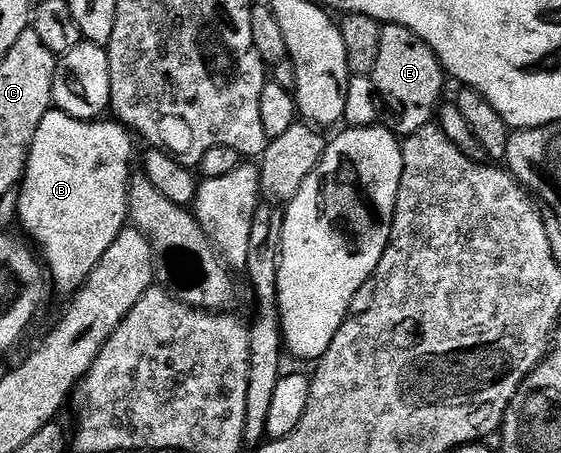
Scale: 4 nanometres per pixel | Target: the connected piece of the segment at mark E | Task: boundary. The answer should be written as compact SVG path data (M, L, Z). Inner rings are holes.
M388 23L380 33L380 53L376 56L376 69L373 73L374 90L381 106L390 110L388 126L395 135L405 137L416 133L416 129L424 129L435 122L438 108L443 102L442 86L448 83L448 76L442 69L442 62L432 53L432 49L412 29L404 25Z

